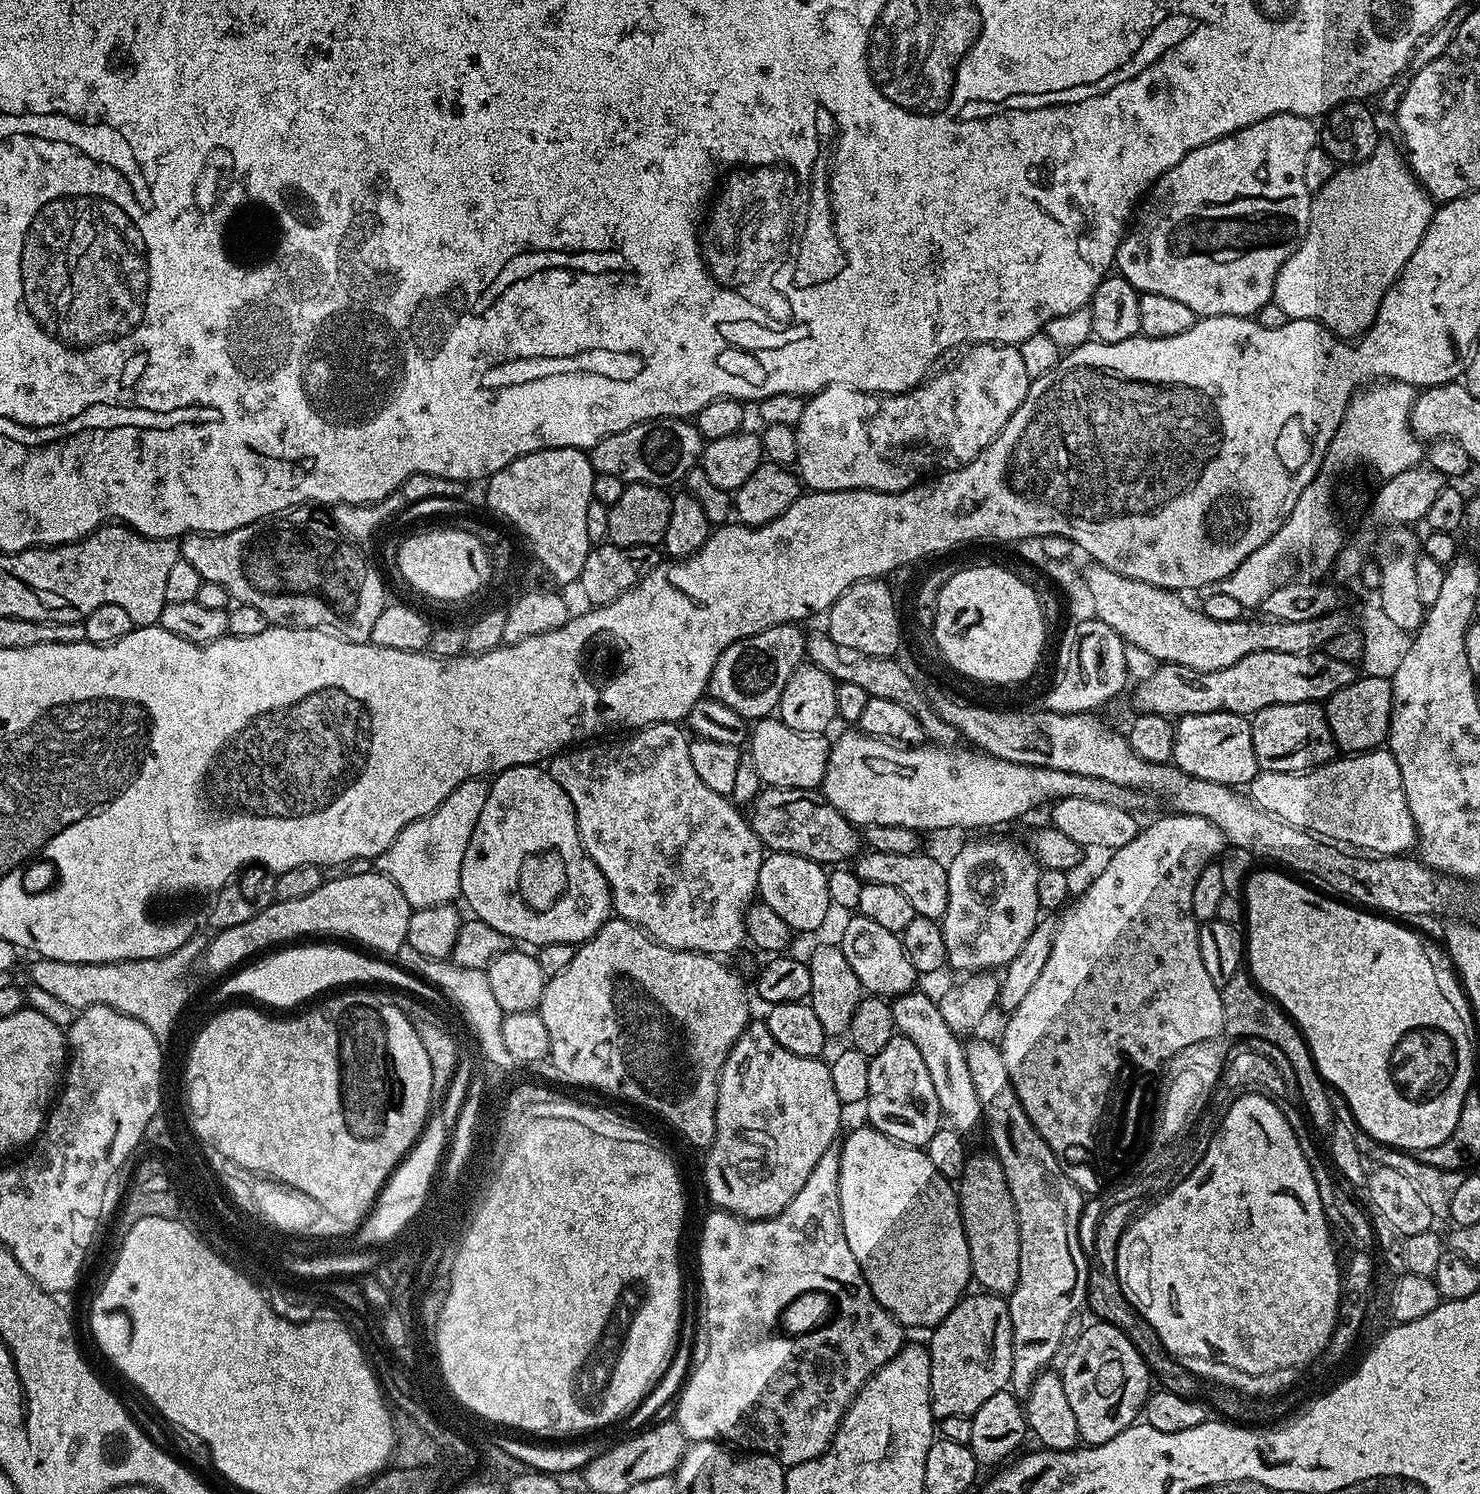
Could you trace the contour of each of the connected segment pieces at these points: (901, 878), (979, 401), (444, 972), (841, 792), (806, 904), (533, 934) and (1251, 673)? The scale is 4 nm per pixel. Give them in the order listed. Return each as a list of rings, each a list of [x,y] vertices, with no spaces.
[[[871,850],[856,857],[854,871],[859,880],[866,884],[895,886],[902,890],[906,898],[910,898],[910,906],[914,906],[916,915],[931,920],[943,921],[946,914],[946,902],[950,902],[950,886],[948,885],[948,869],[939,864],[932,856],[924,856],[920,852],[914,854],[882,854]]]
[[[998,343],[974,344],[967,351],[968,353],[953,368],[938,373],[936,377],[933,375],[931,378],[925,379],[924,383],[916,388],[911,388],[909,392],[877,394],[875,392],[863,392],[848,384],[831,384],[823,388],[821,392],[815,393],[805,403],[802,418],[794,425],[797,438],[795,465],[798,467],[798,475],[803,487],[813,492],[852,492],[855,488],[870,490],[871,492],[905,492],[908,488],[913,488],[933,474],[948,472],[952,468],[960,468],[963,464],[968,464],[974,458],[978,458],[978,454],[982,454],[982,450],[986,450],[986,446],[990,446],[990,442],[994,442],[994,438],[998,438],[998,434],[1006,426],[1006,422],[1010,422],[1014,410],[1018,410],[1018,406],[1022,406],[1022,402],[1028,396],[1028,388],[1033,379],[1026,372],[1019,347]]]
[[[407,946],[398,953],[398,964],[405,971],[415,973],[421,980],[428,981],[433,987],[439,988],[443,995],[456,1003],[458,1011],[464,1015],[466,1023],[472,1027],[476,1040],[480,1043],[480,1052],[496,1068],[513,1067],[510,1050],[506,1050],[506,1042],[502,1039],[502,1022],[505,1013],[498,1006],[494,993],[490,990],[490,978],[483,968],[467,968],[452,963],[451,959],[435,960],[418,954],[418,950]]]
[[[859,730],[844,732],[832,744],[822,795],[830,802],[830,806],[834,806],[834,810],[841,812],[850,823],[857,826],[906,826],[924,834],[935,828],[992,828],[995,824],[1008,824],[1034,811],[1039,804],[1047,805],[1066,798],[1090,798],[1094,802],[1110,802],[1110,806],[1139,809],[1141,793],[1114,782],[1102,782],[1102,778],[1090,778],[1086,774],[1074,774],[1066,770],[1006,762],[979,750],[968,751],[972,752],[963,752],[960,746],[937,746],[932,742],[901,746],[867,736]]]
[[[768,852],[762,862],[758,882],[759,899],[766,906],[770,906],[770,910],[774,910],[774,914],[778,914],[778,918],[782,918],[782,922],[786,922],[792,928],[793,933],[816,932],[823,926],[824,919],[828,916],[828,908],[830,909],[832,904],[832,899],[828,893],[828,872],[825,865],[815,864],[810,858],[798,854]]]
[[[523,764],[497,772],[489,783],[486,802],[470,846],[462,857],[460,896],[468,903],[473,917],[486,926],[494,926],[498,934],[506,934],[509,941],[525,940],[528,944],[543,946],[554,942],[581,945],[594,935],[613,915],[612,892],[608,889],[602,870],[588,857],[576,829],[574,806],[543,767]]]
[[[1321,650],[1319,652],[1307,652],[1304,656],[1302,654],[1286,654],[1285,652],[1255,652],[1254,654],[1246,654],[1246,658],[1242,658],[1238,662],[1234,662],[1234,666],[1226,666],[1222,670],[1210,670],[1209,672],[1199,672],[1198,670],[1194,670],[1190,666],[1182,666],[1181,664],[1165,664],[1161,663],[1159,666],[1156,666],[1156,669],[1153,670],[1152,673],[1149,674],[1148,677],[1145,678],[1144,681],[1141,682],[1140,685],[1136,688],[1136,704],[1140,707],[1139,711],[1141,713],[1145,712],[1153,712],[1154,714],[1158,714],[1159,716],[1166,716],[1169,718],[1179,718],[1181,716],[1189,716],[1190,714],[1210,714],[1211,712],[1233,712],[1234,714],[1238,714],[1239,716],[1247,716],[1251,717],[1258,710],[1262,710],[1266,706],[1274,706],[1275,704],[1311,704],[1313,702],[1326,702],[1329,698],[1334,695],[1338,690],[1342,690],[1346,686],[1350,686],[1353,680],[1357,679],[1358,672],[1355,672],[1357,669],[1353,667],[1353,665],[1347,664],[1346,662],[1342,662],[1338,658],[1330,658],[1327,654],[1327,651]]]

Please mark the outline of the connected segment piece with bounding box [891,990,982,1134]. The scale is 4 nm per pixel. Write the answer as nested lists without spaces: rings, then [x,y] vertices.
[[[913,990],[895,997],[891,1001],[892,1013],[894,1014],[894,1022],[896,1023],[896,1031],[901,1036],[910,1038],[918,1050],[922,1053],[922,1058],[926,1061],[926,1068],[930,1070],[930,1080],[934,1082],[934,1090],[938,1093],[938,1102],[943,1119],[947,1121],[951,1127],[955,1128],[961,1134],[969,1134],[982,1124],[980,1115],[980,1103],[978,1102],[978,1094],[974,1091],[974,1082],[970,1079],[970,1066],[966,1066],[966,1058],[964,1057],[964,1044],[961,1037],[957,1036],[954,1030],[950,1030],[950,1026],[946,1026],[946,1018],[942,1018],[942,1010],[939,1003],[935,999],[931,1000],[926,993],[921,990]]]

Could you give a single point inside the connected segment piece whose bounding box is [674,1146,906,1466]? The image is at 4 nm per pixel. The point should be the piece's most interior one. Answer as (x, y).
(790, 1332)

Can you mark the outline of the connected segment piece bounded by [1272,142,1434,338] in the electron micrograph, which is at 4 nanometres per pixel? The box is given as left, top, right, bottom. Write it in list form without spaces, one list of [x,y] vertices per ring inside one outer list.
[[[1382,142],[1376,147],[1374,154],[1370,154],[1370,158],[1366,158],[1360,164],[1341,167],[1330,178],[1330,182],[1326,182],[1326,186],[1322,186],[1320,191],[1313,195],[1312,221],[1308,227],[1306,238],[1302,242],[1302,246],[1298,246],[1298,250],[1294,250],[1294,254],[1290,254],[1290,258],[1286,258],[1286,262],[1278,270],[1278,278],[1274,282],[1272,291],[1273,301],[1278,306],[1282,306],[1282,310],[1286,310],[1289,320],[1317,320],[1320,324],[1325,324],[1335,336],[1341,338],[1363,336],[1374,322],[1374,318],[1382,306],[1382,298],[1386,298],[1386,290],[1390,290],[1390,286],[1396,283],[1406,262],[1410,262],[1410,254],[1414,254],[1414,250],[1418,250],[1418,242],[1422,242],[1422,234],[1426,234],[1432,221],[1434,201],[1424,191],[1424,187],[1416,181],[1416,176],[1412,171],[1408,169],[1408,161],[1405,160],[1403,151],[1395,143],[1392,144]]]

